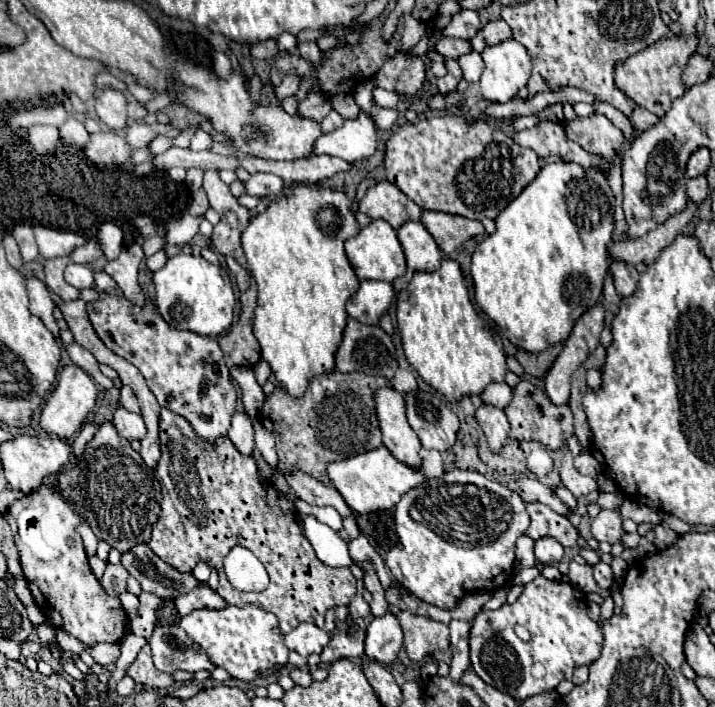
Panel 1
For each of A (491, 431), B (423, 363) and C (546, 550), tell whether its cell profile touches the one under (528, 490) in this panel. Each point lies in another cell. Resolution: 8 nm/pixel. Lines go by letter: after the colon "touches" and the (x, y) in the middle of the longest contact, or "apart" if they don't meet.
A: apart
B: apart
C: apart

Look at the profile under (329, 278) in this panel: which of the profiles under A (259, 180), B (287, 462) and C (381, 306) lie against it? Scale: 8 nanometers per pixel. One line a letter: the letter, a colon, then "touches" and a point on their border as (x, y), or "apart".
A: touches (274, 197)
B: touches (307, 386)
C: touches (357, 289)

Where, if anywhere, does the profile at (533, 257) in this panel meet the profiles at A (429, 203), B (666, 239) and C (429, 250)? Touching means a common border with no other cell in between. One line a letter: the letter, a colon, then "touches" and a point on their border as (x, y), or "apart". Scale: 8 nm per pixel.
A: touches (519, 193)
B: touches (608, 251)
C: apart

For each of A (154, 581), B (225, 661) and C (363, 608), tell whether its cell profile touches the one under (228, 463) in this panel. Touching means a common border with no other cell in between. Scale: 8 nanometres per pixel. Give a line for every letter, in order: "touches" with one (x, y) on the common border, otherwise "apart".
A: touches (165, 561)
B: touches (261, 607)
C: touches (355, 593)

